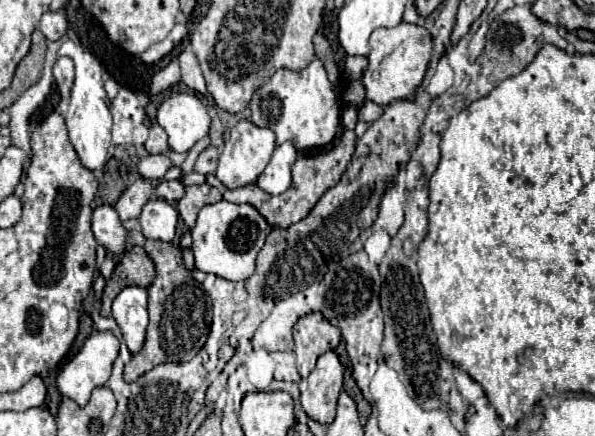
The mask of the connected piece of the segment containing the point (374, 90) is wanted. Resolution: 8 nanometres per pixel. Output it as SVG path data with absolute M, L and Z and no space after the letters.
M400 23L392 29L378 29L370 37L370 55L368 69L362 75L362 83L366 87L366 95L370 101L386 107L392 101L412 101L416 97L416 89L422 85L424 75L428 71L430 53L432 53L432 37L420 25Z

